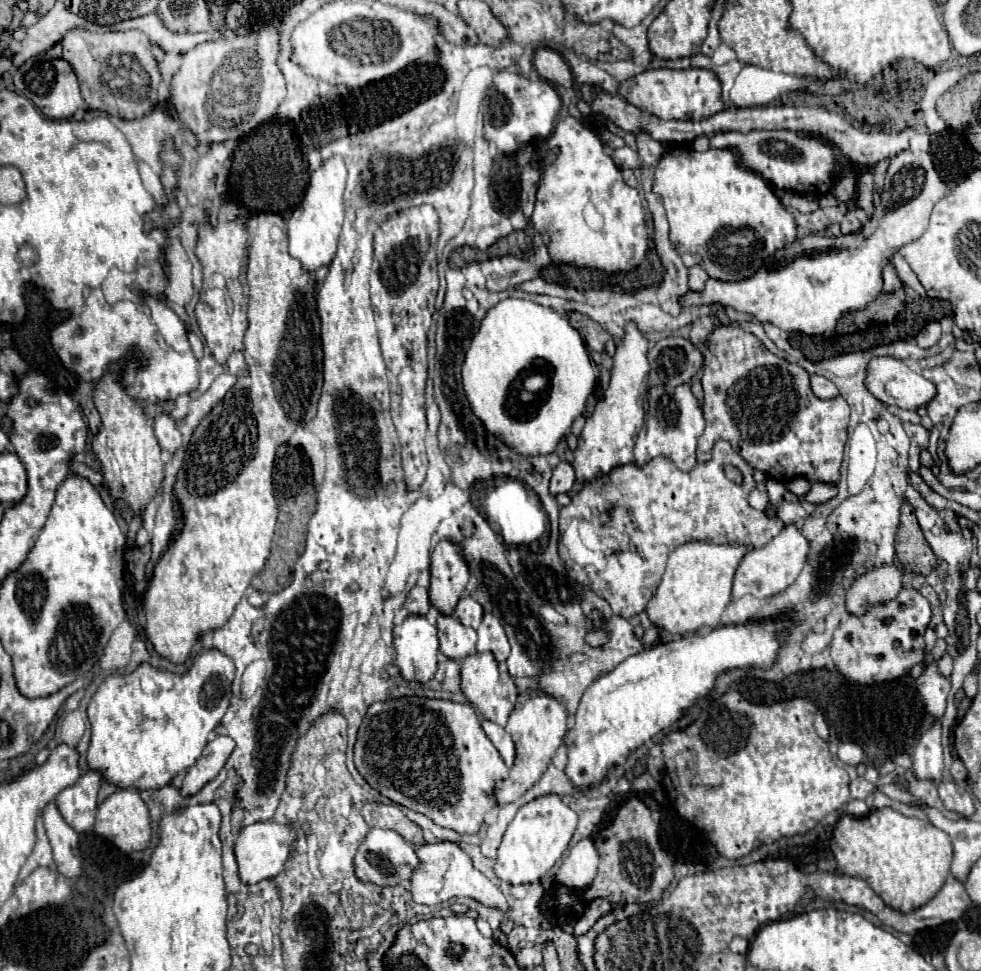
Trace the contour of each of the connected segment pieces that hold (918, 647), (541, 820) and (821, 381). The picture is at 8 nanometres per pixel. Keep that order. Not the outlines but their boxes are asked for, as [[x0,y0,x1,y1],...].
[[830,588,930,684],[494,794,578,884],[810,374,838,400]]

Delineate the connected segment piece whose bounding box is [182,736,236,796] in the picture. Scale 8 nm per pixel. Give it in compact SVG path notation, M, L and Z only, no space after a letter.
M216 736L212 742L208 742L198 762L188 770L182 782L182 794L196 794L206 782L210 782L222 770L234 748L236 742L230 736Z

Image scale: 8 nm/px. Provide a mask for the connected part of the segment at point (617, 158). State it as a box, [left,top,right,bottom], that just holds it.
[612,146,640,168]

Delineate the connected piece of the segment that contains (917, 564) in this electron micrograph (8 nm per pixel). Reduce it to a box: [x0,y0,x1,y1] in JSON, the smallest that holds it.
[896,500,936,576]

